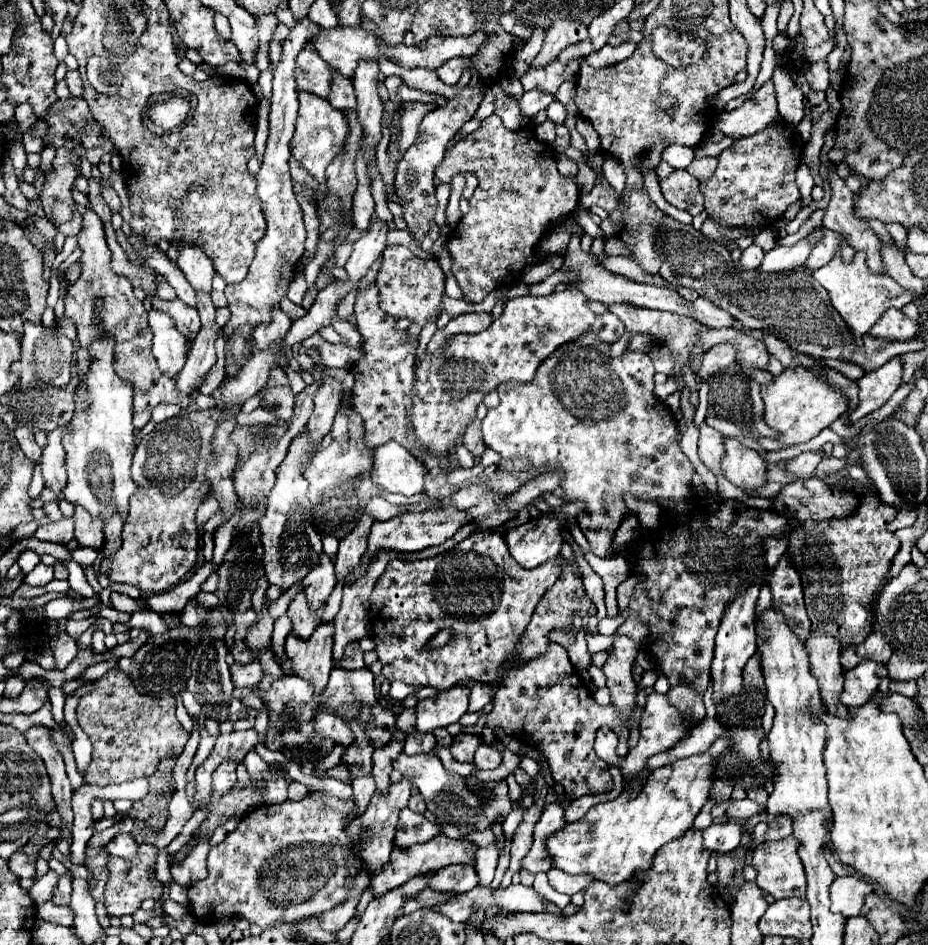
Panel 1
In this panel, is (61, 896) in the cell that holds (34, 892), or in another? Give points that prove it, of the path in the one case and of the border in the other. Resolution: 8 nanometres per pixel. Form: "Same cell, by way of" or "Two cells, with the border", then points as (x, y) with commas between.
Two cells, with the border (52, 900), (54, 892), (58, 887), (58, 881), (60, 877)

